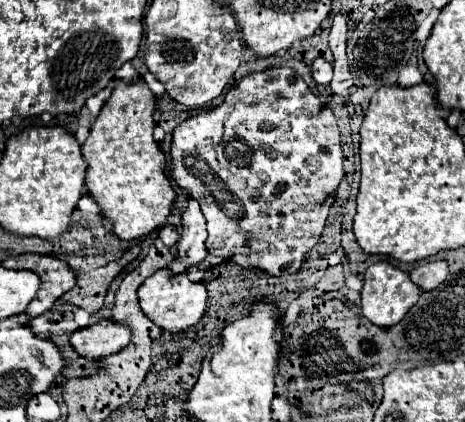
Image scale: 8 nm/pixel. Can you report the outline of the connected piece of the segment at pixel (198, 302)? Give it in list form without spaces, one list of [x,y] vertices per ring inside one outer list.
[[[160,270],[156,274],[152,274],[148,280],[144,280],[144,284],[138,288],[138,302],[140,302],[140,310],[154,320],[154,324],[166,332],[178,334],[178,332],[186,332],[188,328],[192,328],[194,324],[198,324],[198,320],[202,318],[204,310],[206,310],[206,286],[202,282],[190,282],[186,274],[178,274],[172,276],[170,270]]]

